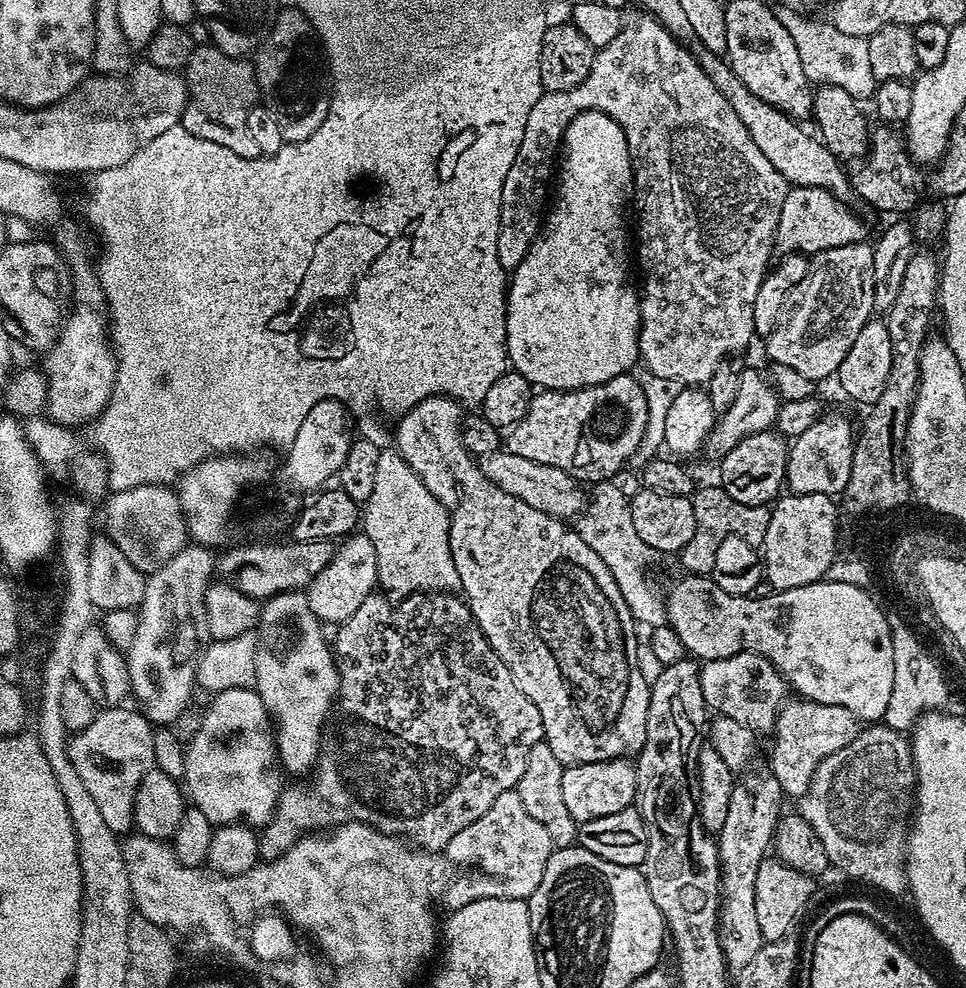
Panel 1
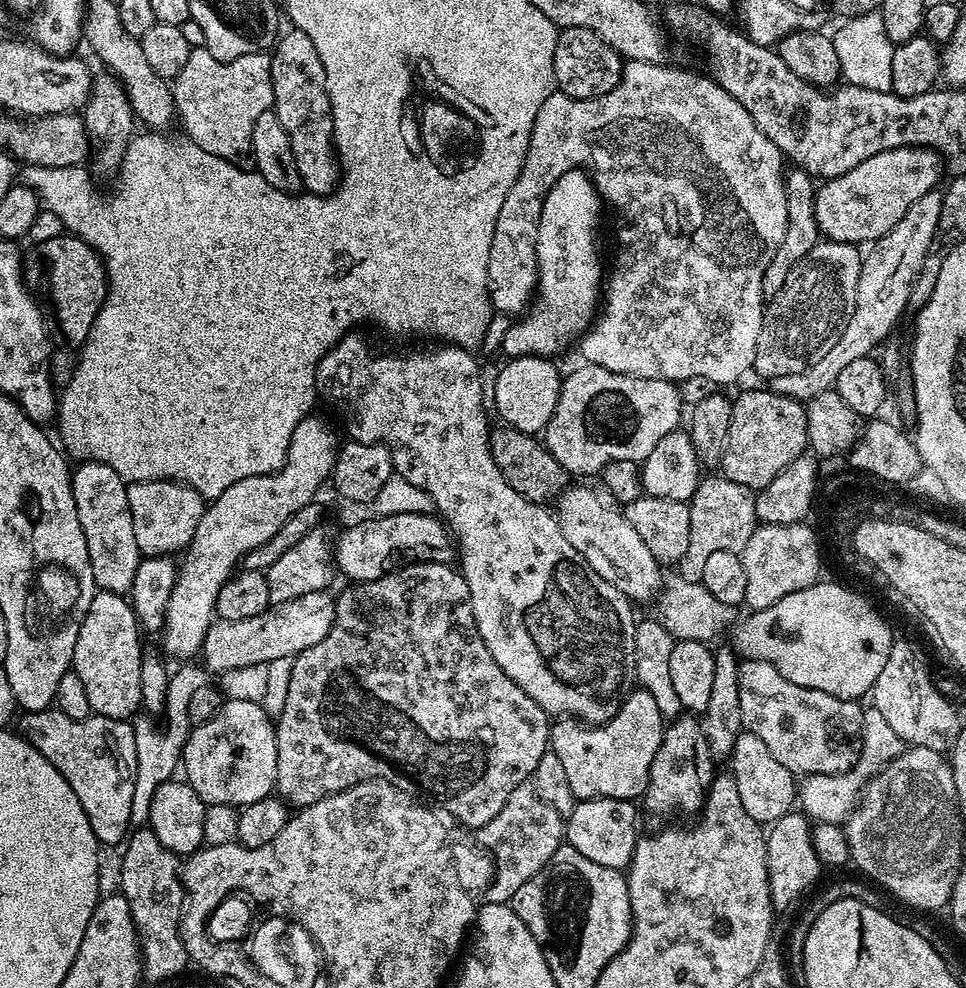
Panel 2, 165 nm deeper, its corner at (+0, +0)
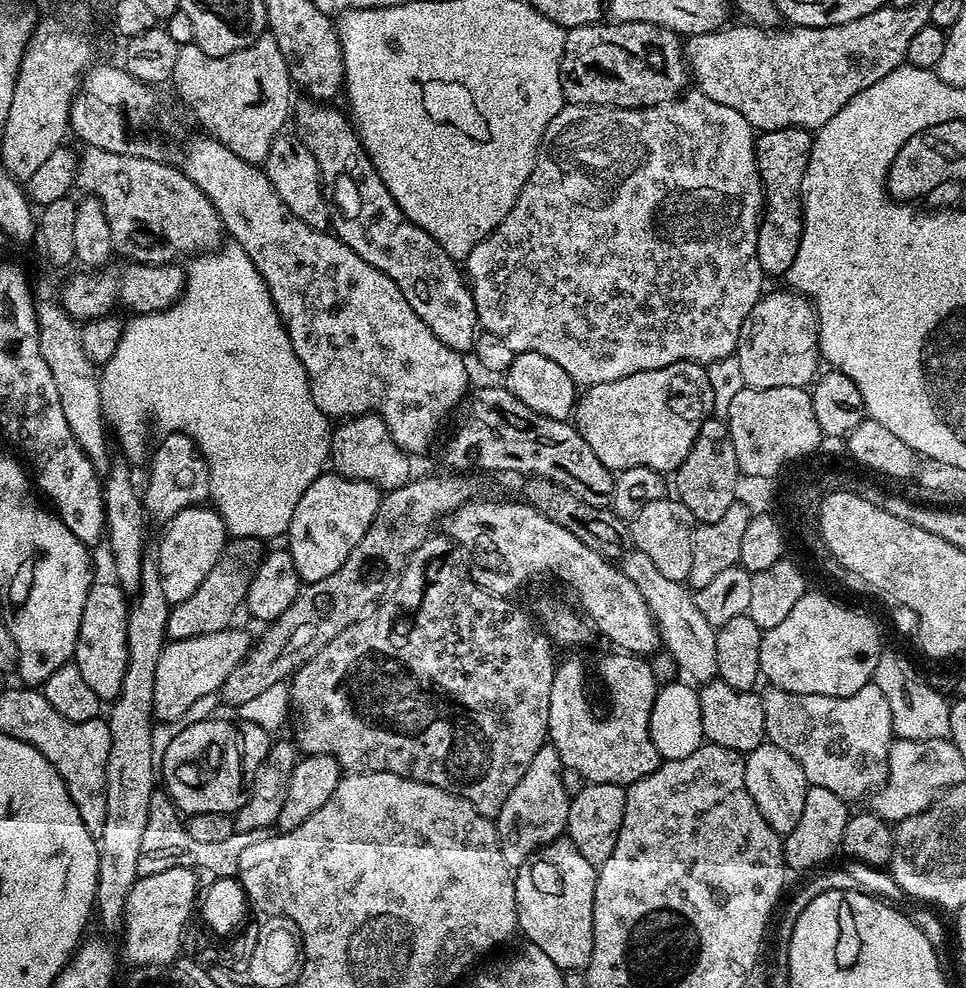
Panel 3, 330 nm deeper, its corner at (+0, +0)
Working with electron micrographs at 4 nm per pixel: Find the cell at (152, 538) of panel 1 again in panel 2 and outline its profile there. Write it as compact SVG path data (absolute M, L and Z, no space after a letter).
M137 480L129 483L128 501L130 518L134 518L134 538L138 541L138 550L144 558L183 553L194 538L194 530L198 530L198 522L206 507L204 497L199 496L189 484L182 484L178 480Z

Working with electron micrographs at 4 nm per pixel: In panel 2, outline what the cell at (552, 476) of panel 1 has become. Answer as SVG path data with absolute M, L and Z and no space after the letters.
M569 486L560 493L554 504L554 512L560 521L562 534L566 534L566 542L570 542L570 546L582 554L598 578L606 578L606 582L610 582L610 586L614 586L614 590L621 592L627 600L655 601L662 588L661 564L654 554L650 554L642 537L634 531L634 526L630 526L624 517L623 507L607 491L599 491Z

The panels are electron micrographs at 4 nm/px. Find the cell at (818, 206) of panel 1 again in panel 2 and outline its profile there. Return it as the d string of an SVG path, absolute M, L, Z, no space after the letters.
M895 148L882 150L854 170L846 170L833 180L823 181L816 189L814 214L821 237L839 244L863 245L882 238L906 213L912 202L941 183L942 157L932 148Z

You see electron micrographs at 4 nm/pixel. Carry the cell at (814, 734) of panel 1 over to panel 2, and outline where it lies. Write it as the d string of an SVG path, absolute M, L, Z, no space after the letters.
M871 706L864 708L864 719L860 722L858 737L858 755L852 769L842 772L839 776L830 774L814 774L803 777L798 784L798 808L808 817L809 821L817 824L843 825L849 814L856 809L861 792L865 785L873 780L880 771L894 758L898 758L906 745L894 734L892 727L886 723L886 718L878 714Z

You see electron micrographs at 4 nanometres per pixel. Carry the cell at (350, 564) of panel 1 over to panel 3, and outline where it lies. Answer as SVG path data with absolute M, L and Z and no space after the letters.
M237 626L223 628L214 634L202 634L185 640L168 640L158 658L158 670L154 670L154 706L155 719L180 720L198 699L212 693L219 693L226 674L242 662L248 652L250 639Z

